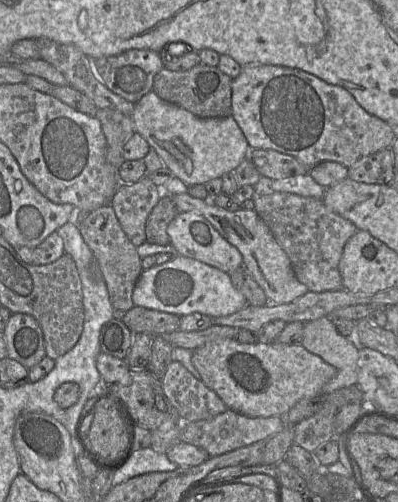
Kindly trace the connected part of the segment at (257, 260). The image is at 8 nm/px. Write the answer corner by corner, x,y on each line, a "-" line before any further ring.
188,194
168,196
179,212
194,212
204,216
225,240
240,251
243,258
243,267
264,291
270,304
290,303
309,291
304,284
297,280
289,257
254,209
232,212
214,204
208,204
203,199
194,198

